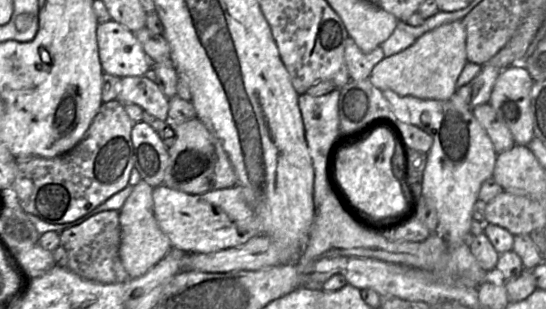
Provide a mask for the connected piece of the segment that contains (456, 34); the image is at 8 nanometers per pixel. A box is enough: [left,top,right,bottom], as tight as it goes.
[369,20,467,101]

